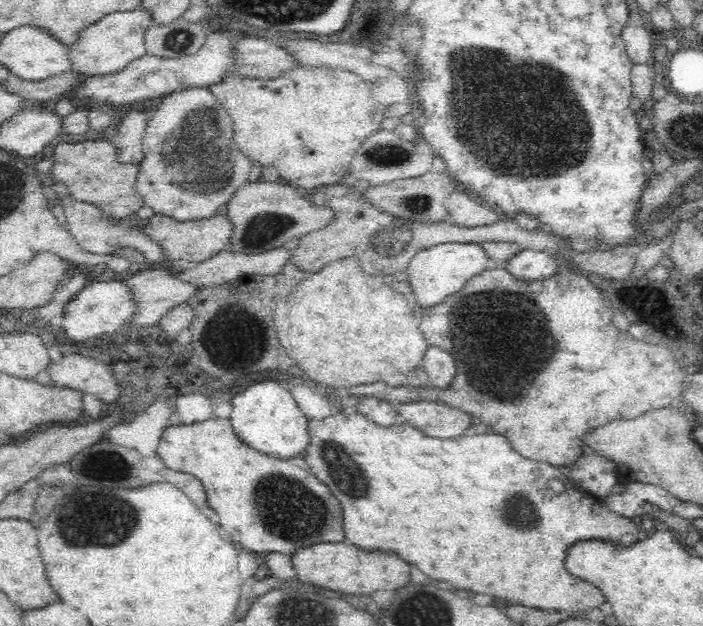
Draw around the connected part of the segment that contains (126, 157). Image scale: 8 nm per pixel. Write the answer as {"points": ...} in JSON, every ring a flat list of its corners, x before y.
{"points":[[128,112,117,122,117,134,114,138,118,147,118,161,122,163,141,164,143,160,143,139,148,124,144,112]]}

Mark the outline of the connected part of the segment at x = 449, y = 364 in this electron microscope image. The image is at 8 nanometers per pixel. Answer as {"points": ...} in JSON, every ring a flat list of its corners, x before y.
{"points":[[430,346,424,362,420,365,429,376,430,385,444,389,450,386,456,374,455,360,452,355,443,348]]}

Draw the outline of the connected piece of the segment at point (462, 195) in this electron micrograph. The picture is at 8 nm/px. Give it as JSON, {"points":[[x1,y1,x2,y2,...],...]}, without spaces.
{"points":[[460,188,446,199,446,211,449,215,448,222,456,226,488,226,498,221,493,208]]}

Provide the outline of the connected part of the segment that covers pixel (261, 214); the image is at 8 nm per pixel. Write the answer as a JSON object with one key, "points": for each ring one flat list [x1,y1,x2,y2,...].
{"points":[[263,179,239,186,227,204,227,216,233,224,233,233,225,249,244,254,262,254,274,248,291,246,301,236,328,226,334,215,328,207,312,205,309,193,301,188,294,188,287,182]]}

